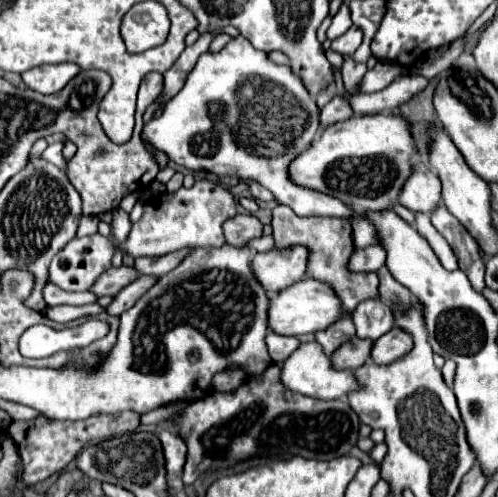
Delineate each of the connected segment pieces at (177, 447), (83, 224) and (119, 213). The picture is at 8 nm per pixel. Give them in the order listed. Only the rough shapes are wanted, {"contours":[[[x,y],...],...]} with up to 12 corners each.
{"contours":[[[160,430],[168,474],[186,462],[186,444],[178,432]],[[82,218],[76,236],[96,232],[98,218]],[[116,208],[112,212],[112,236],[126,242],[132,230],[130,216]]]}

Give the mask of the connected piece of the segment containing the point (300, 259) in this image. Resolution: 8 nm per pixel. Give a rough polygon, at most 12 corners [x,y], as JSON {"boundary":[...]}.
{"boundary":[[274,248],[252,258],[266,292],[306,276],[306,248]]}

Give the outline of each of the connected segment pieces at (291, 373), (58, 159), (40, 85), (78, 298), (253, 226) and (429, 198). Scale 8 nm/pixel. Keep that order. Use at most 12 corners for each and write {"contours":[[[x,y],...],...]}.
{"contours":[[[318,342],[282,364],[282,384],[320,400],[356,392],[352,370],[334,370]],[[64,142],[50,144],[42,158],[66,170],[62,156]],[[42,64],[22,74],[28,88],[40,94],[60,92],[78,64]],[[54,284],[44,290],[44,302],[94,304],[90,292],[64,292]],[[254,214],[226,220],[224,236],[230,246],[244,248],[262,236]],[[424,164],[402,188],[400,204],[430,214],[442,204],[440,180]]]}

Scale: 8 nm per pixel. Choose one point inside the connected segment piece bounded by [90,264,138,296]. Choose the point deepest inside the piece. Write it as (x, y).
(112, 281)

